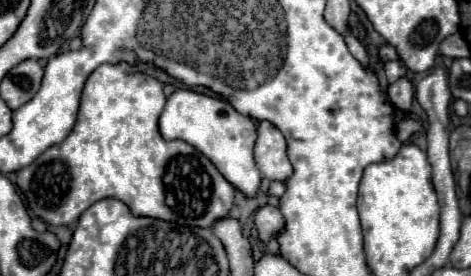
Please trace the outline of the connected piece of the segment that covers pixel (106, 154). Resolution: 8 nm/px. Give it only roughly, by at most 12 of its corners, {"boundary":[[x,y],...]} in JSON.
{"boundary":[[125,61],[17,173],[37,217],[73,225],[117,197],[209,227],[235,187],[161,137],[163,85]]}

